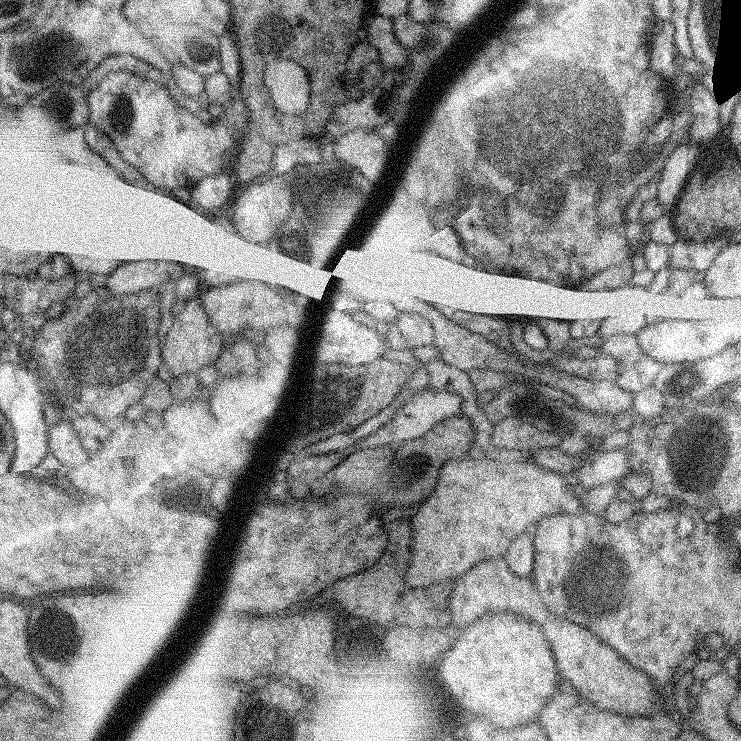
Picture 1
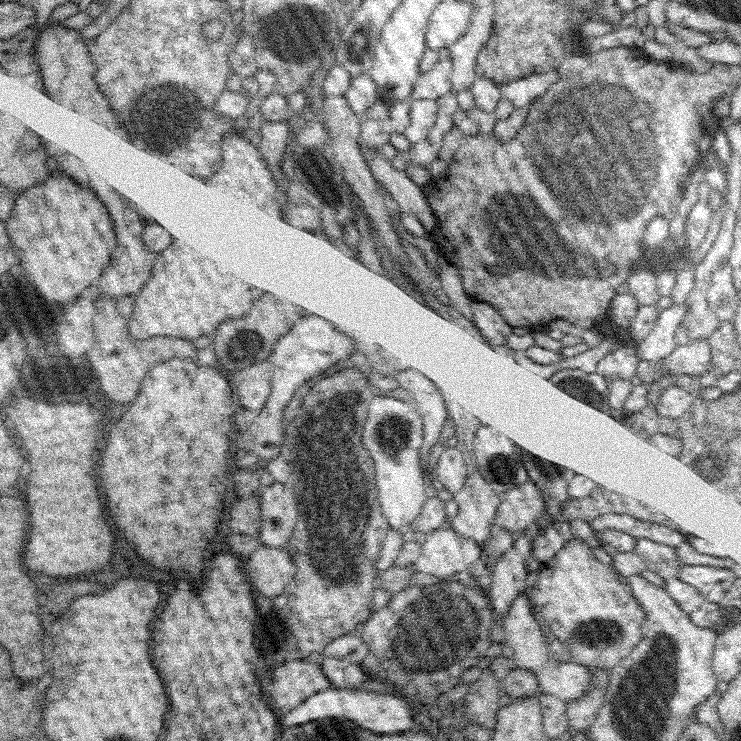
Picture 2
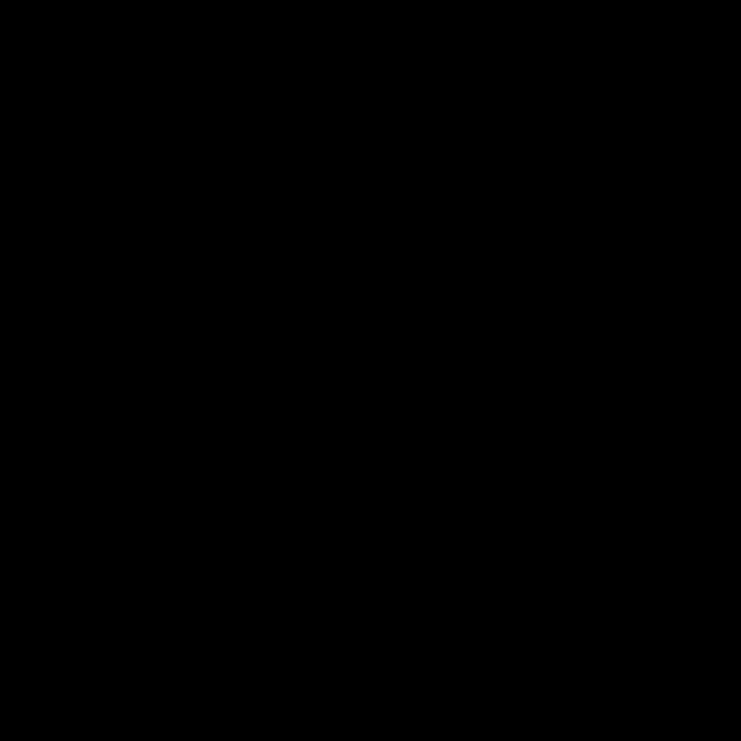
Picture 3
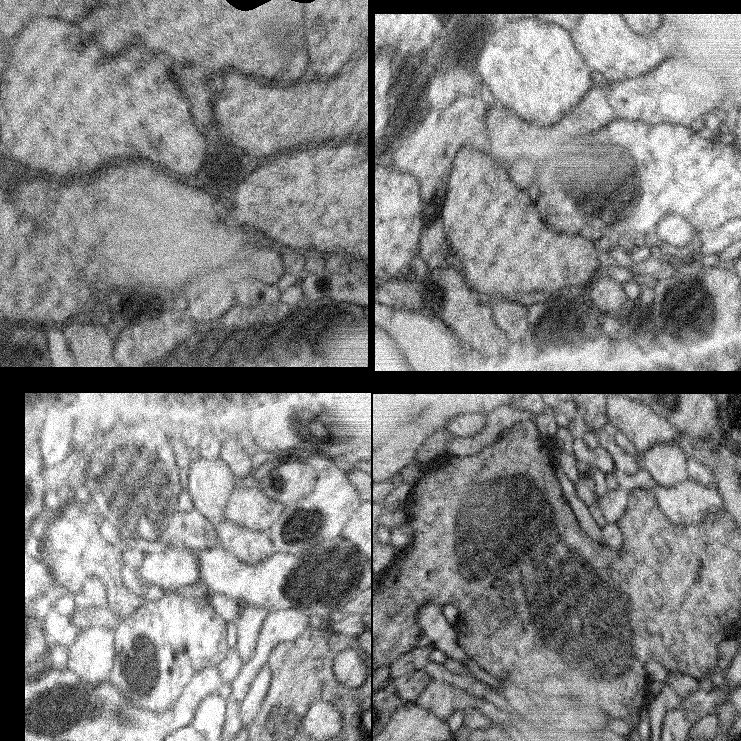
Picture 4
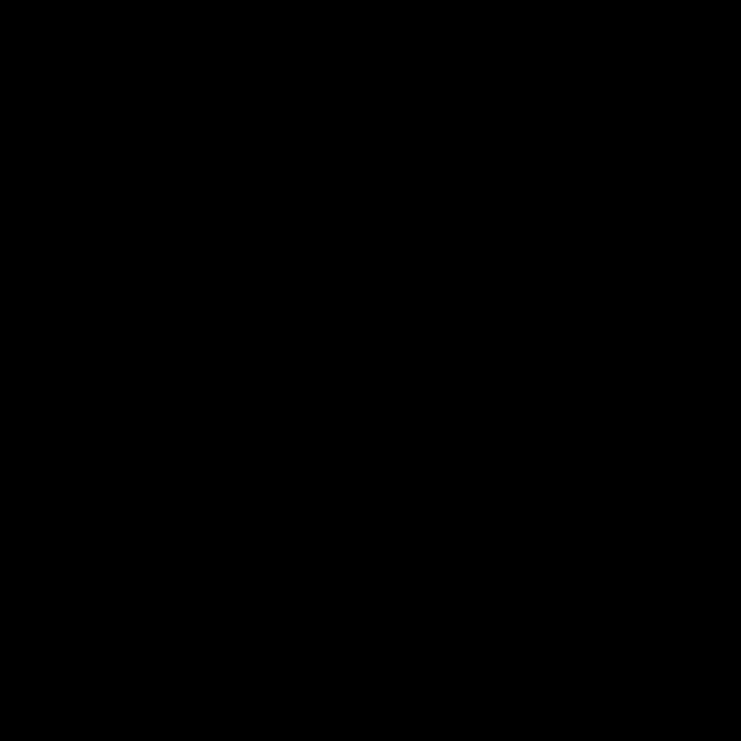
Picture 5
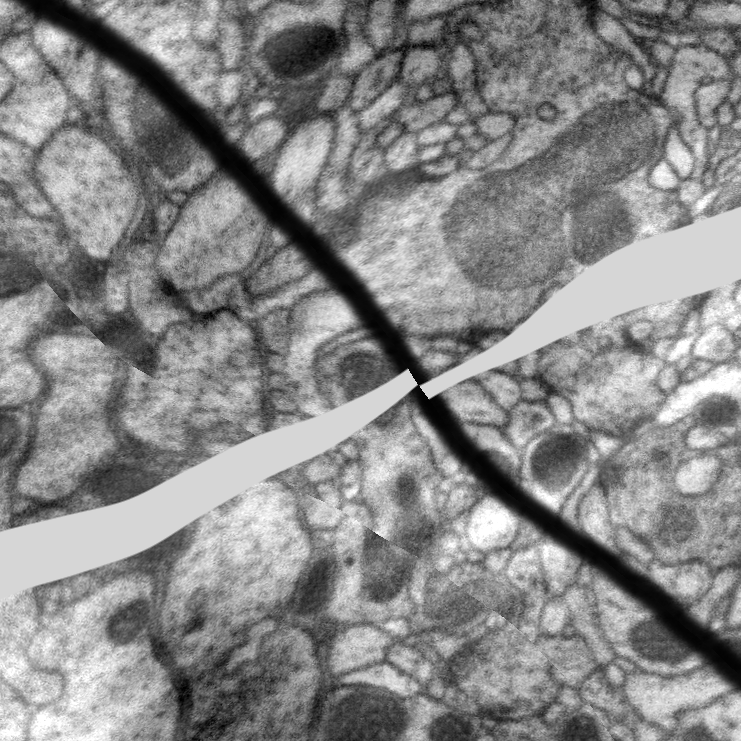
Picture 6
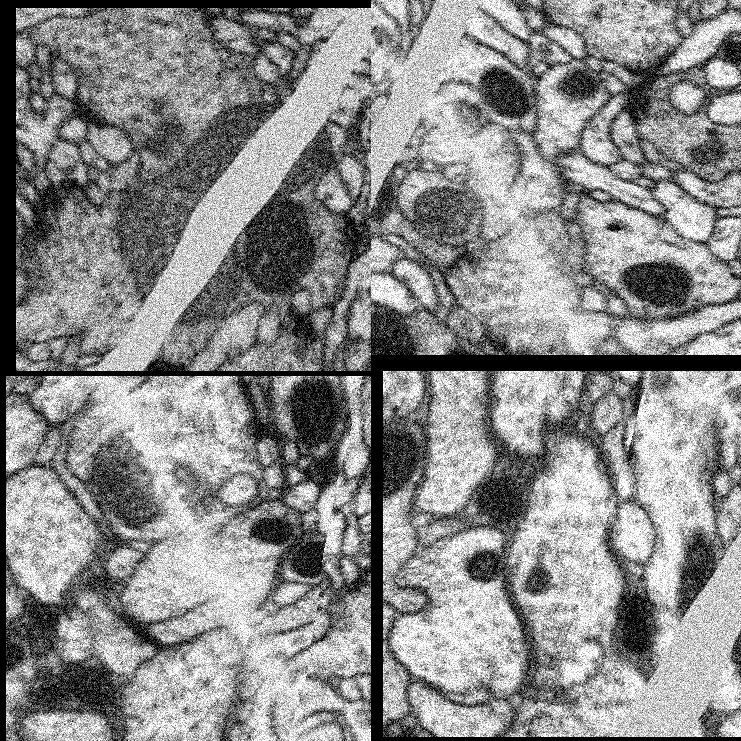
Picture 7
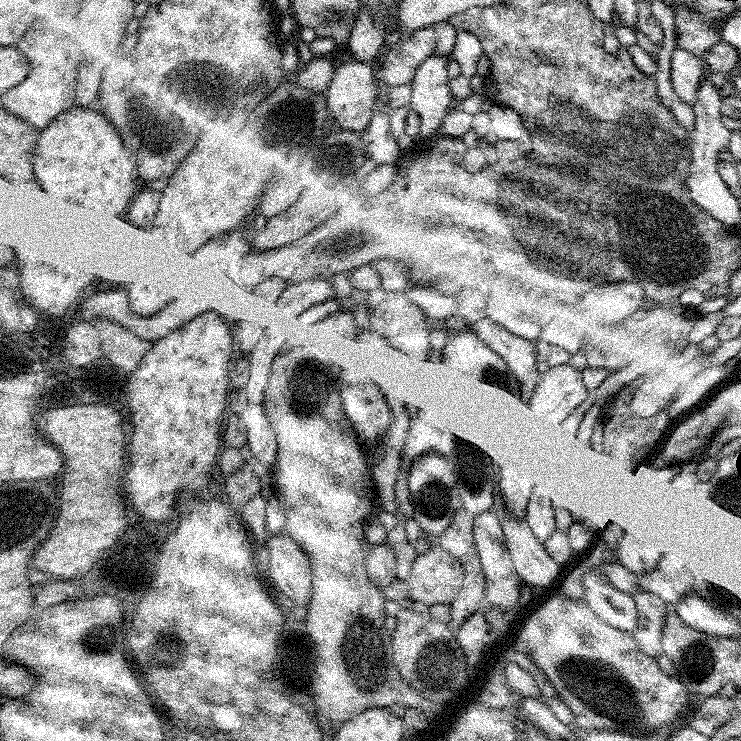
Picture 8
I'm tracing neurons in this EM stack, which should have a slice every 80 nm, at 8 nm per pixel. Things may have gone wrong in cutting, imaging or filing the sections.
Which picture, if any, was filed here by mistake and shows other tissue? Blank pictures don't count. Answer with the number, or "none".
none

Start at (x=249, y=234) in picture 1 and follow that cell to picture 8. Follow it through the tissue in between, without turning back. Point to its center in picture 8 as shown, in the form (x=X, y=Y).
(x=471, y=597)

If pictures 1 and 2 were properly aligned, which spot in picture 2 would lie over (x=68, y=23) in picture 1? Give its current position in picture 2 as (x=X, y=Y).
(x=680, y=678)

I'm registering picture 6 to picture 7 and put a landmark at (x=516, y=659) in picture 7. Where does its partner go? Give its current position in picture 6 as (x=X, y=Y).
(x=173, y=710)

